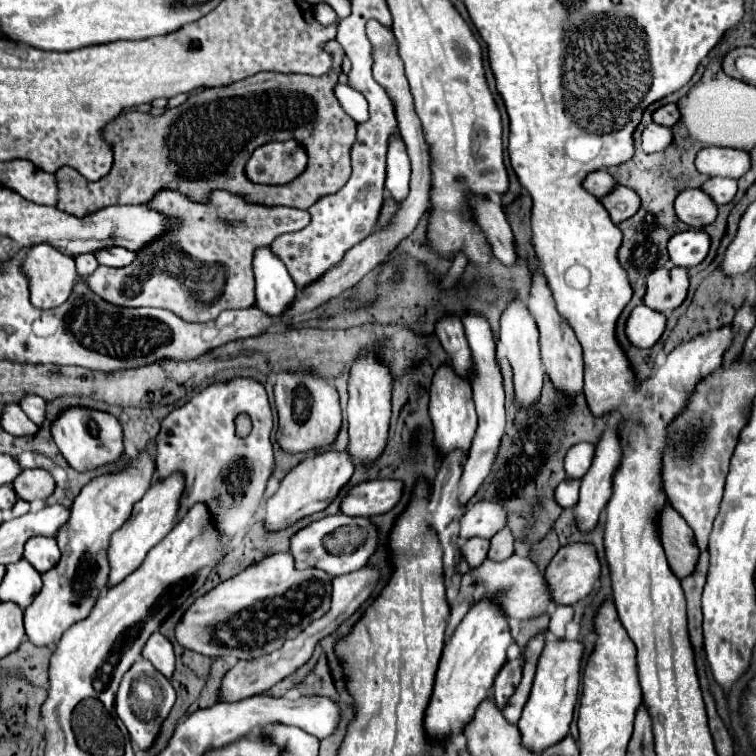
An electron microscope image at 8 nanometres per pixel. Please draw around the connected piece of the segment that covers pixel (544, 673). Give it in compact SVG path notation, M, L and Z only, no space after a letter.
M549 639L537 663L537 673L531 689L531 697L523 709L523 715L517 723L521 733L521 745L527 751L543 753L545 749L559 743L569 733L573 721L573 709L577 703L579 691L579 667L581 667L583 645L579 641L557 641Z

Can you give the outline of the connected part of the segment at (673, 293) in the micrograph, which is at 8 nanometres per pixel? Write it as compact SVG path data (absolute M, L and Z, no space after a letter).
M655 269L647 279L647 293L643 303L655 311L669 313L685 301L687 289L687 269Z

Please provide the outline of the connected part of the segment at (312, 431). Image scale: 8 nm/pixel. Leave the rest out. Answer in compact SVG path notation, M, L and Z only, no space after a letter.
M279 373L275 383L275 407L279 415L277 443L285 453L307 453L335 443L341 429L337 389L311 373Z

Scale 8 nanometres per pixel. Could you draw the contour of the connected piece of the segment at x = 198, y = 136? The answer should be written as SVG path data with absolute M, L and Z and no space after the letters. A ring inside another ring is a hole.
M329 41L327 51L331 51L333 67L329 73L321 77L311 75L283 75L283 73L257 73L249 79L225 85L221 89L203 89L195 95L191 95L183 105L175 109L167 109L159 117L149 117L147 113L127 111L119 115L115 121L109 123L109 143L115 151L115 161L111 171L99 179L99 181L87 181L79 171L73 167L61 167L55 173L57 187L59 187L59 201L57 209L71 213L75 217L85 217L89 213L95 213L109 205L143 205L149 203L151 197L159 189L175 189L189 197L191 201L209 201L211 191L215 189L227 189L229 193L235 193L243 197L245 201L275 207L295 207L295 209L309 209L315 201L319 201L325 195L337 193L351 175L351 163L349 163L349 151L355 143L357 123L343 111L335 97L335 87L339 83L341 67L345 51L337 41ZM295 139L303 145L303 149L309 155L307 169L299 175L299 179L269 187L269 185L255 185L245 177L245 163L251 157L251 153L265 143L271 141L285 141Z

